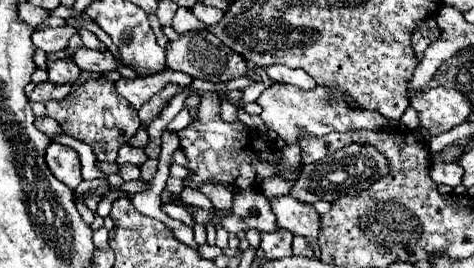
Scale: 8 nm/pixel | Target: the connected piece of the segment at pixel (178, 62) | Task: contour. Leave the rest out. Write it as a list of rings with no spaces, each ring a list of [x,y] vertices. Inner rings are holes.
[[[206,30],[184,32],[180,34],[178,40],[168,42],[166,64],[170,70],[178,70],[178,72],[190,74],[192,78],[200,78],[208,82],[228,82],[228,80],[240,78],[248,70],[246,60],[242,56],[236,56],[236,52],[232,52],[230,48],[224,48],[224,44],[220,44],[220,40],[216,40],[216,36],[212,36],[212,32],[206,32]]]

